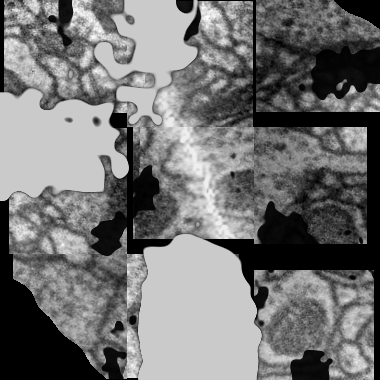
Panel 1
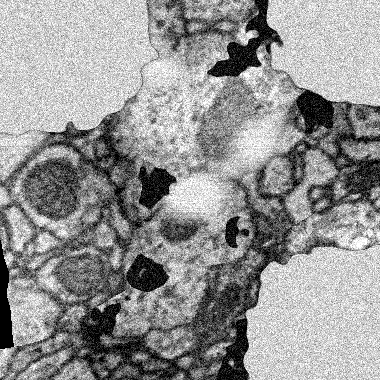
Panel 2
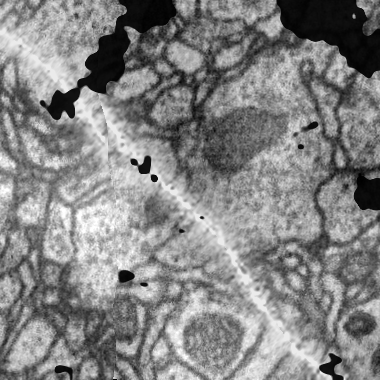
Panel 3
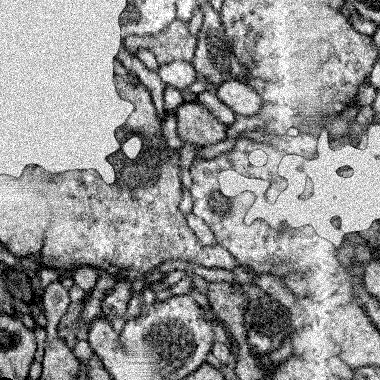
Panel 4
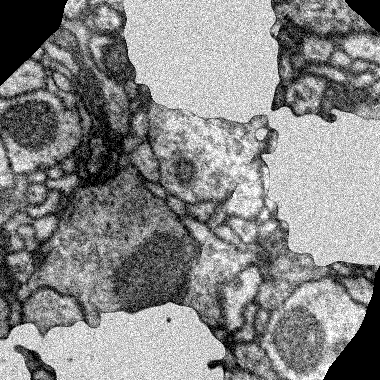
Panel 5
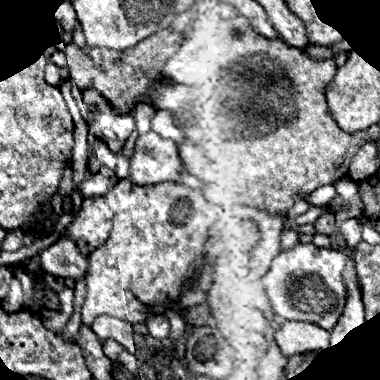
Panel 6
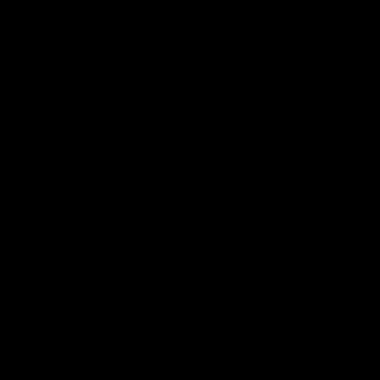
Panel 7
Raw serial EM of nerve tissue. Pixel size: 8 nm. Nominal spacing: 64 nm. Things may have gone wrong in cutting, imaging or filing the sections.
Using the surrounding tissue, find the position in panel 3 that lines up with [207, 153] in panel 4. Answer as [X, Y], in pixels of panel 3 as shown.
[161, 141]

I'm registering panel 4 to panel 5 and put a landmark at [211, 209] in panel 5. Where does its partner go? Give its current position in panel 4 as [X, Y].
[199, 156]

